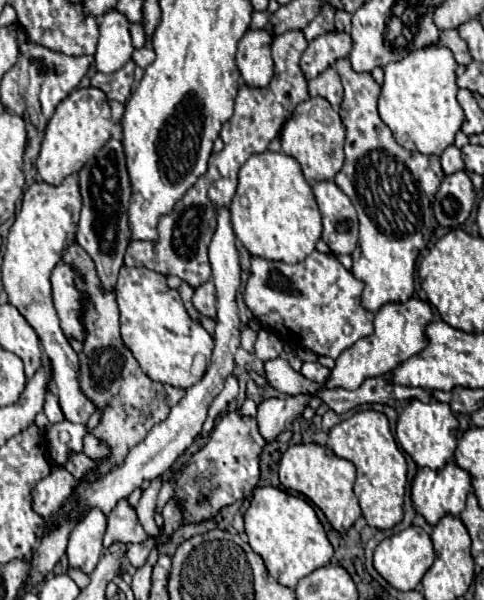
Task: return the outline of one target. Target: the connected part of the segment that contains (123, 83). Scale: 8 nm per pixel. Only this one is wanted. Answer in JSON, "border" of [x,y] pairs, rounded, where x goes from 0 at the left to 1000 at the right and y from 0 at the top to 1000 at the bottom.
{"border":[[[267,102],[242,122],[229,122],[229,125],[196,122],[196,128],[188,132],[188,142],[209,148],[225,162],[225,168],[258,172],[267,165],[267,152],[275,142],[275,115],[279,115],[279,105]]]}

